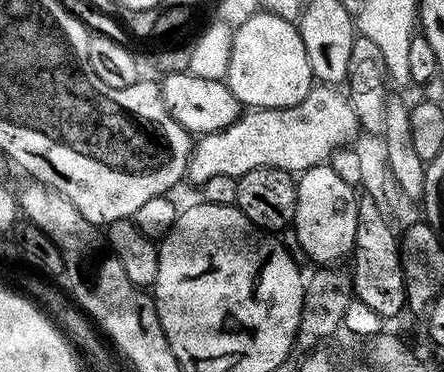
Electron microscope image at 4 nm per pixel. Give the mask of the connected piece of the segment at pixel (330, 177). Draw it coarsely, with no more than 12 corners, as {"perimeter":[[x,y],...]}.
{"perimeter":[[324,162],[298,173],[293,233],[319,266],[354,250],[358,195]]}

